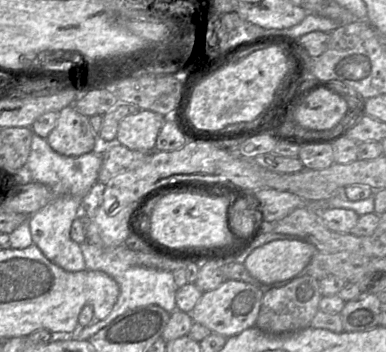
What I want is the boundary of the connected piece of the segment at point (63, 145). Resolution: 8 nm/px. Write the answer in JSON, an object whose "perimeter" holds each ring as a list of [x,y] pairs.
{"perimeter":[[[73,105],[59,111],[57,123],[46,139],[54,151],[70,157],[89,153],[95,145],[89,117],[77,112]]]}

